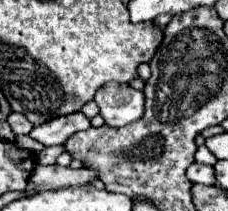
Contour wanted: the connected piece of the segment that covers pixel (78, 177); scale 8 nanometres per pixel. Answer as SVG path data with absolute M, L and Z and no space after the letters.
M36 165L34 173L30 175L30 181L36 185L36 191L48 191L48 189L62 189L70 185L86 185L92 179L96 179L96 173L92 169L72 169L72 167L60 167L60 165Z

